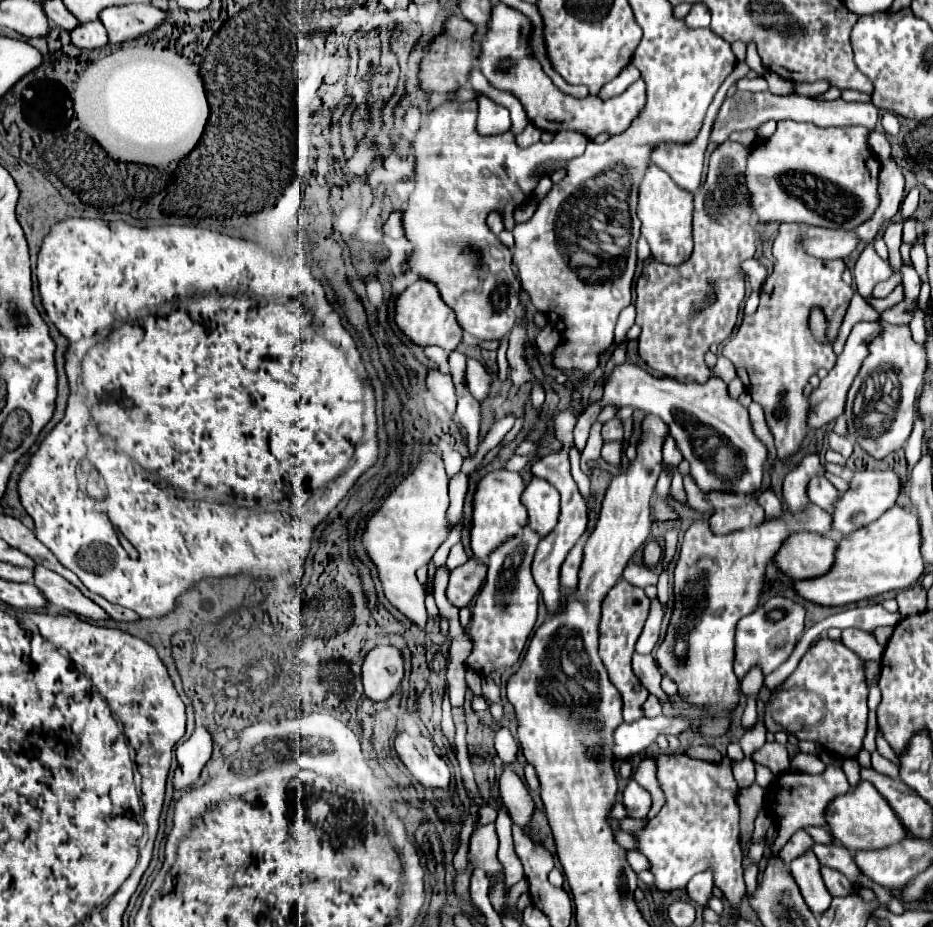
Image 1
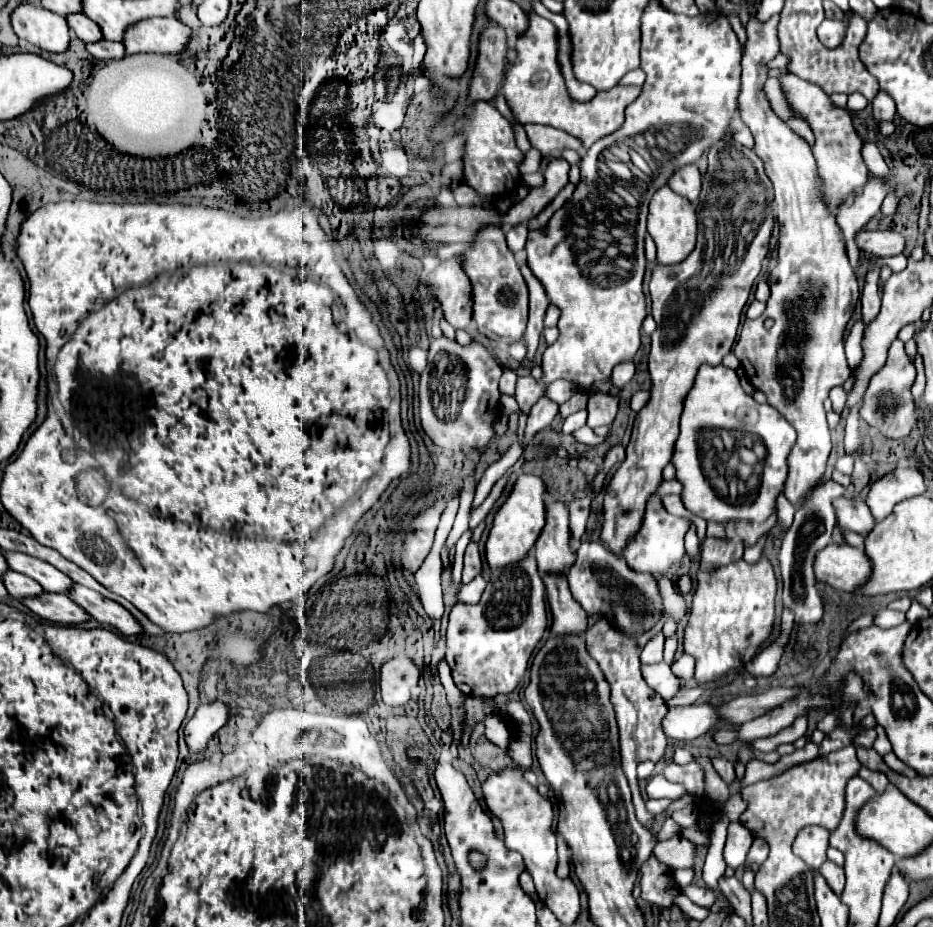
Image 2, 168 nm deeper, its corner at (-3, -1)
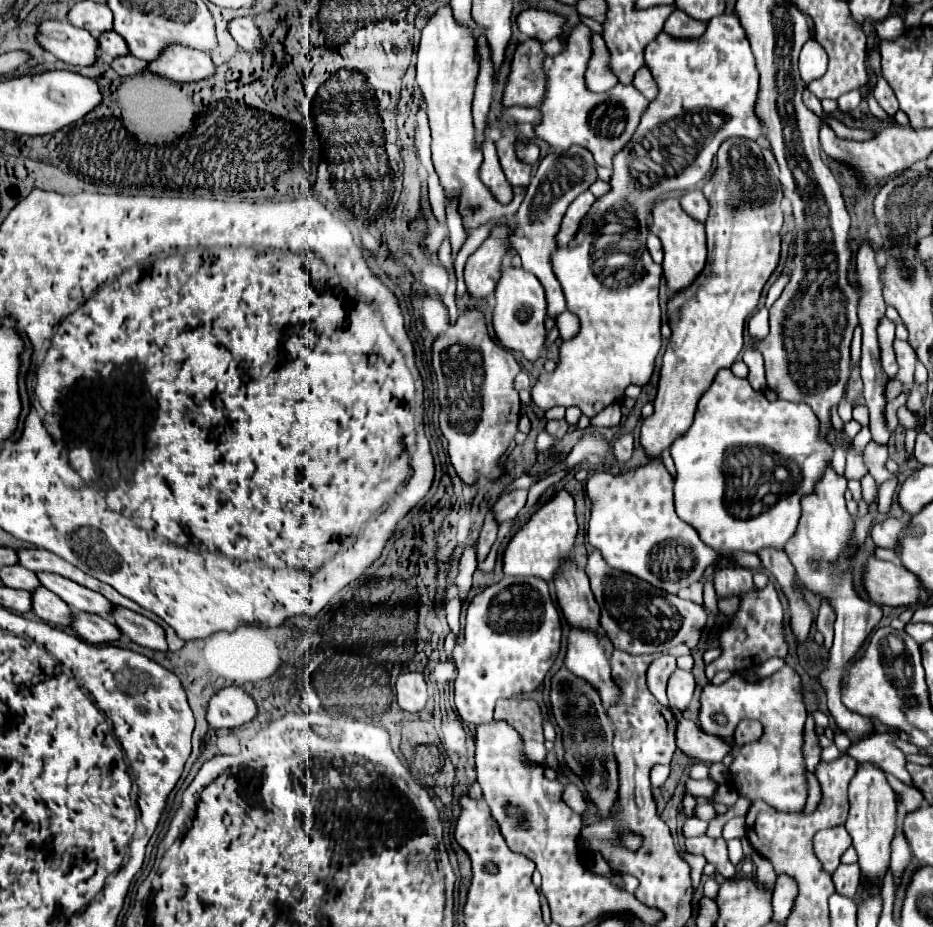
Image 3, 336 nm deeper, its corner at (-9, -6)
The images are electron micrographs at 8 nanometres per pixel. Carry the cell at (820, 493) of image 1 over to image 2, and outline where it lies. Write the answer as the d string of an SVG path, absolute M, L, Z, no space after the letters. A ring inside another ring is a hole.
M838 497L838 499L834 499L834 507L836 507L838 523L854 533L868 535L876 525L876 521L864 501L852 501L846 497Z

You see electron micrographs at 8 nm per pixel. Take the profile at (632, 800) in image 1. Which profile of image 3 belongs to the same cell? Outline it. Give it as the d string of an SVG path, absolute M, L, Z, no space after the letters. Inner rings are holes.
M688 778L686 780L686 784L684 784L684 788L686 788L686 792L688 794L692 794L694 798L700 798L700 796L704 796L704 798L708 798L708 796L712 796L714 794L714 790L718 788L712 780L692 780L692 778Z

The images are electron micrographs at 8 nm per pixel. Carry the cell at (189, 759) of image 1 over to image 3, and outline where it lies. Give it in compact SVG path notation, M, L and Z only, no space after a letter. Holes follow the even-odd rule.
M238 686L222 688L218 694L212 696L206 710L208 726L214 730L238 728L250 722L254 716L256 716L254 700Z

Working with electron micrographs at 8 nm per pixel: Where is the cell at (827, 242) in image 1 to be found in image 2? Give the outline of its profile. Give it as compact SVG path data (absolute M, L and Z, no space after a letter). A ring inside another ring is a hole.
M860 231L856 235L856 243L858 249L866 251L868 255L880 255L880 257L900 255L904 253L906 247L904 237L896 231Z

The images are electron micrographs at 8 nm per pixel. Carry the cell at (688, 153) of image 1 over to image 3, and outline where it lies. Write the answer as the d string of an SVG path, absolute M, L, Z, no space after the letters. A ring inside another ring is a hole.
M692 190L692 192L686 192L682 198L680 198L680 204L682 208L696 220L704 222L706 216L708 216L708 200L704 198L702 190Z

